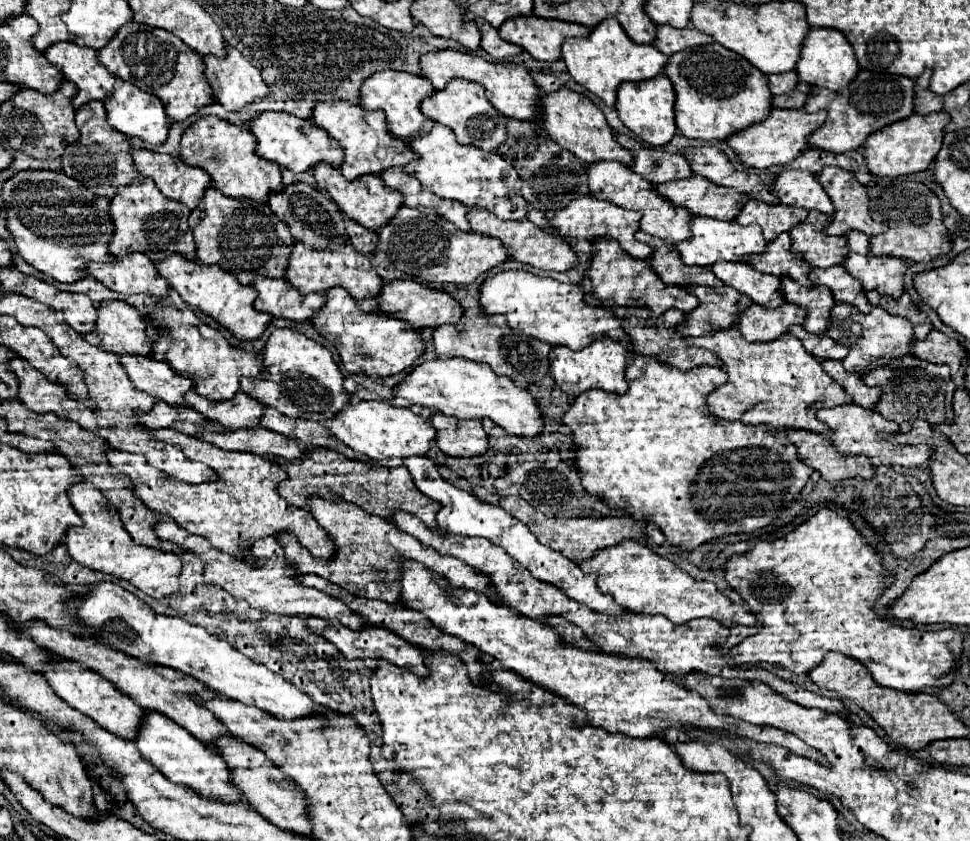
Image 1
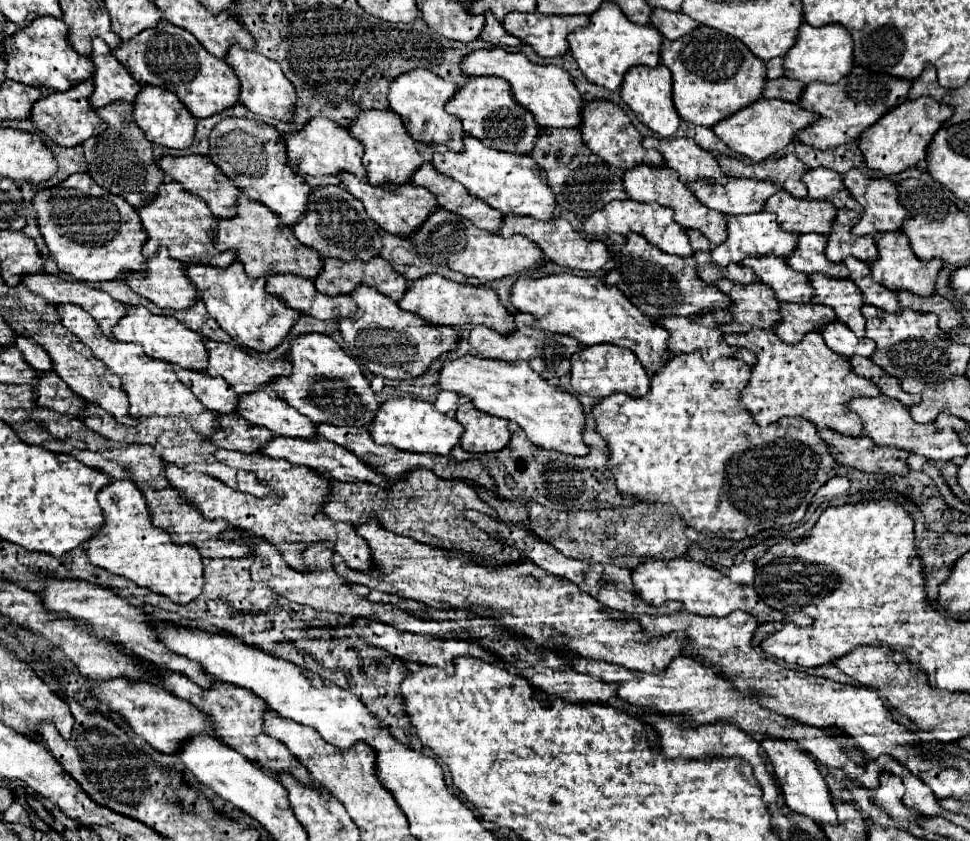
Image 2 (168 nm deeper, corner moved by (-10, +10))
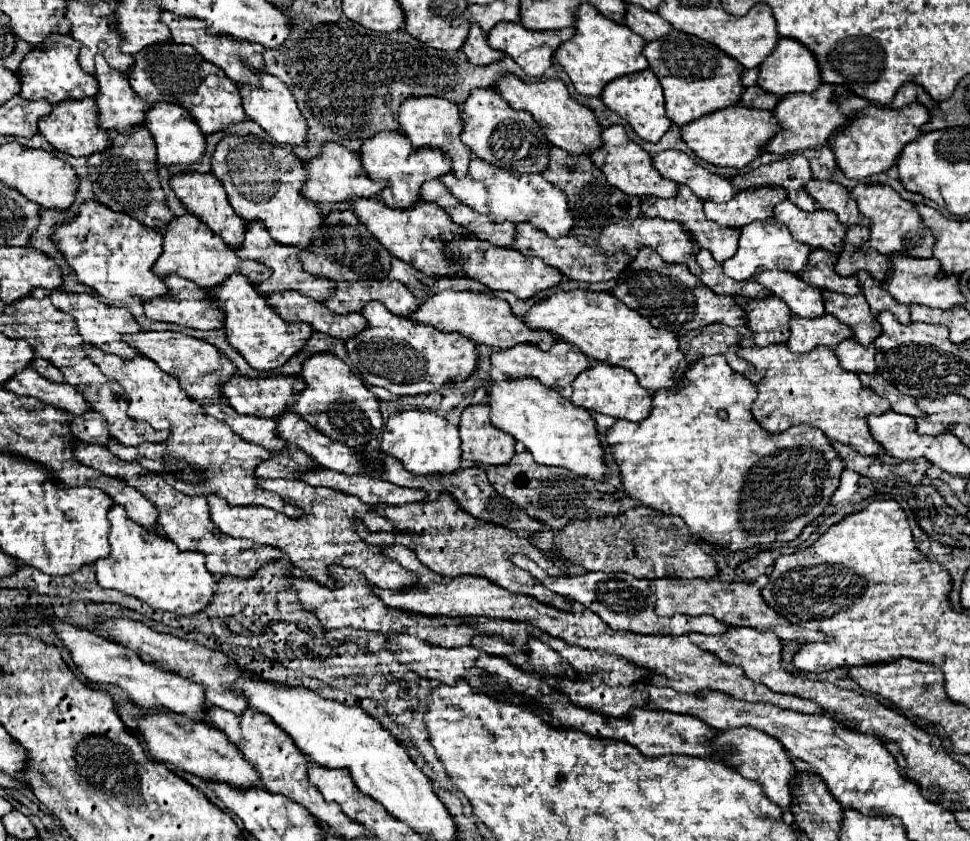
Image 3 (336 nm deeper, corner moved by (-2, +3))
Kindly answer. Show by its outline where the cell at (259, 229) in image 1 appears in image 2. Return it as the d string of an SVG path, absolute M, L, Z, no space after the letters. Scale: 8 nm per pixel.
M240 194L238 198L238 214L230 220L218 220L214 240L220 250L232 248L238 252L238 260L244 264L246 274L250 278L294 274L314 280L322 270L322 256L318 252L312 252L312 248L304 248L304 244L296 240L290 228L280 226L280 220L276 220L276 214L270 208L264 208L264 204L248 200L244 194Z

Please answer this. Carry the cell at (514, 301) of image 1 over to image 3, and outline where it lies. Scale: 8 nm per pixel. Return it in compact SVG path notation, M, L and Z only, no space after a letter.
M558 291L534 303L522 319L532 329L544 329L574 343L590 359L630 369L638 377L638 383L648 391L672 387L688 367L674 333L652 327L638 311L624 307L620 299L606 291Z

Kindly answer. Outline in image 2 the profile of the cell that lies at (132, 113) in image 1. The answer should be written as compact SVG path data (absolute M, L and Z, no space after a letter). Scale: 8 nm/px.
M144 86L144 92L140 92L140 100L136 100L134 104L134 112L130 120L144 130L146 138L152 144L160 144L166 148L184 150L192 144L196 134L196 118L192 116L192 112L178 100L174 92L158 88L158 86Z

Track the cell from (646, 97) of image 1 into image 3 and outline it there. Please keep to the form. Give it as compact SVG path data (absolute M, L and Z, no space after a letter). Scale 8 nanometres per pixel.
M644 69L640 73L632 73L632 75L624 75L624 77L614 79L612 83L608 83L604 87L602 101L612 111L616 111L622 119L626 119L632 125L632 129L636 131L636 135L644 141L650 141L650 143L660 141L660 137L672 125L672 121L666 117L666 111L664 111L664 97L662 97L660 81L656 79L656 75L650 69Z

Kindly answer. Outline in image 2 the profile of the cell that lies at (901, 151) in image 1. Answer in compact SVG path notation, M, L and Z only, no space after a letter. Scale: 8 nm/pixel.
M934 98L906 100L898 108L892 108L892 112L886 112L884 118L880 118L876 124L866 128L858 138L858 148L864 156L866 166L890 176L890 174L898 174L898 172L906 170L908 166L920 164L926 158L928 144L932 142L936 130L952 114L954 112L950 106L936 102Z

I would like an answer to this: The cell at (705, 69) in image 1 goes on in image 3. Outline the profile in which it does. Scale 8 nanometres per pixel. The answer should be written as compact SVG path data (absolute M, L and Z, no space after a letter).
M672 29L668 35L664 35L664 39L646 43L644 57L664 87L666 115L678 127L684 127L708 113L736 105L744 91L744 67L716 45L688 33Z

